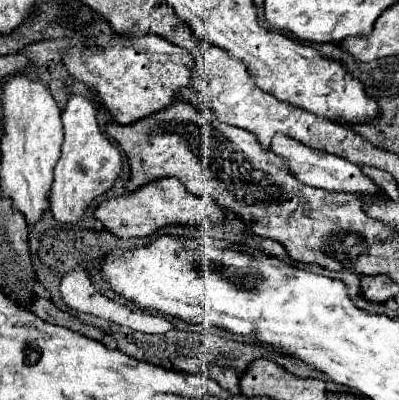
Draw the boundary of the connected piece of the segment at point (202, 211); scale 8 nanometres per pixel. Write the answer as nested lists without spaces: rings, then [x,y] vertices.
[[[162,177],[162,179],[152,179],[150,183],[142,185],[136,191],[128,191],[124,195],[116,195],[102,201],[94,209],[94,217],[100,219],[110,233],[128,239],[128,237],[150,235],[158,227],[168,223],[186,223],[186,225],[196,223],[202,227],[212,227],[216,223],[222,223],[224,213],[214,201],[190,195],[176,177]]]

